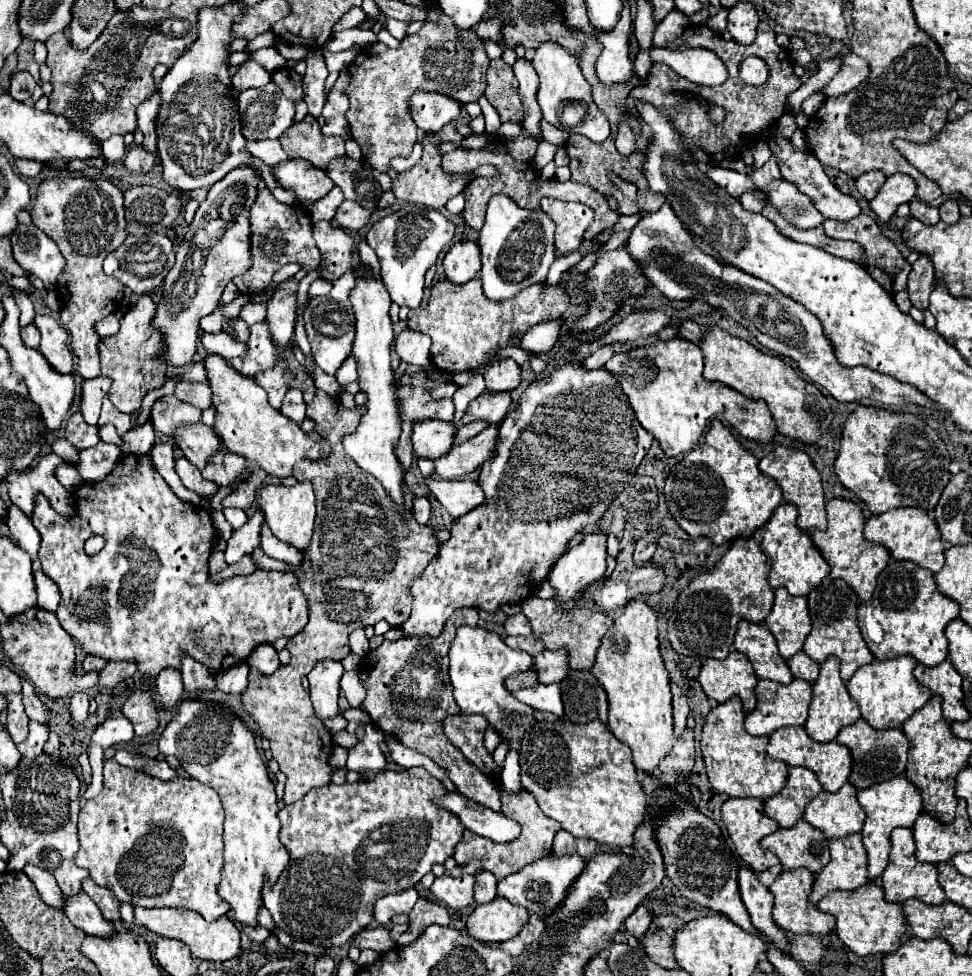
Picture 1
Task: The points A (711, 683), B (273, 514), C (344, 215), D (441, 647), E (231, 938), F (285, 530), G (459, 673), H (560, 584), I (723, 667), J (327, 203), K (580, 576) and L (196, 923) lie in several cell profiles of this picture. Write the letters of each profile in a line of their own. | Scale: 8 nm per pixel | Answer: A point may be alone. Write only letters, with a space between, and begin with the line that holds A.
A I
B F
C
D
E L
G
H K
J

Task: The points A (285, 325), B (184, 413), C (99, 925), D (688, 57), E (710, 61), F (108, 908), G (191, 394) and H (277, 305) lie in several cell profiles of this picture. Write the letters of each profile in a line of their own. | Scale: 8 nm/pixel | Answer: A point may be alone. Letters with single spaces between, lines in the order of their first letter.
A H
B
C
D E
F
G

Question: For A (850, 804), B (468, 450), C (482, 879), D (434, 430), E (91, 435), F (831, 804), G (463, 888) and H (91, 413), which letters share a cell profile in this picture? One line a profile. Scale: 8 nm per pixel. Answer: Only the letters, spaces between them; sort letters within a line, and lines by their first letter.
A F
B
C
D
E
G
H

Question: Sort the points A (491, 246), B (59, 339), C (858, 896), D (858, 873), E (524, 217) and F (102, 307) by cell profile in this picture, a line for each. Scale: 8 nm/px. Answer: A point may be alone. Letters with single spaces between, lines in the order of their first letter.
A E
B
C
D
F

